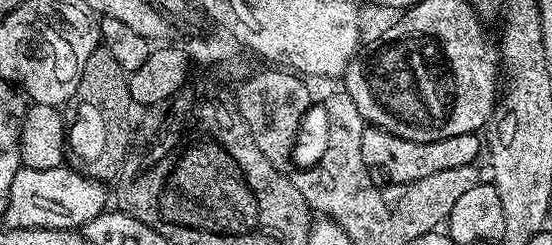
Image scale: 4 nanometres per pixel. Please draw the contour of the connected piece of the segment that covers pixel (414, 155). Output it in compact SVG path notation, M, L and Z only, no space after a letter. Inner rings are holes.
M368 127L364 131L364 139L360 139L360 151L364 154L364 167L368 167L375 183L379 187L393 187L413 185L415 181L428 179L428 175L436 175L436 171L475 164L481 153L483 156L484 141L478 133L465 133L452 135L448 139L436 139L432 143L416 143L383 129Z

